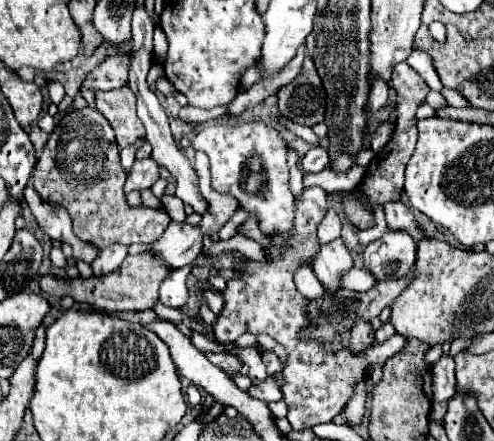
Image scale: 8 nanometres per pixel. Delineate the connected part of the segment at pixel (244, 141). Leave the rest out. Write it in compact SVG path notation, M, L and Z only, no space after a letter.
M262 120L236 124L236 126L206 126L196 134L194 140L181 140L181 147L188 146L206 152L210 158L212 188L234 196L243 210L256 216L258 228L264 236L276 236L290 232L294 228L294 194L288 188L290 168L288 168L288 144L280 132Z

